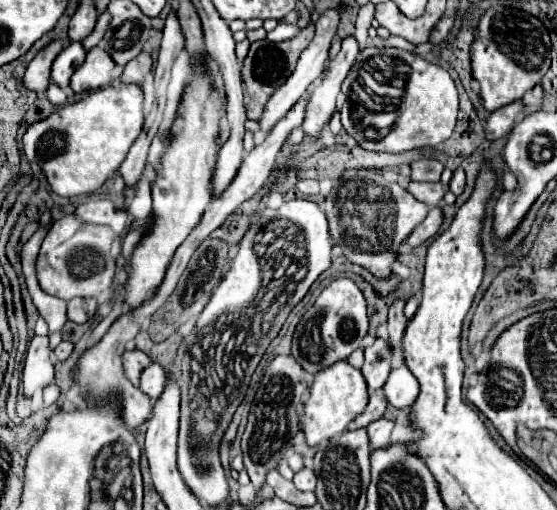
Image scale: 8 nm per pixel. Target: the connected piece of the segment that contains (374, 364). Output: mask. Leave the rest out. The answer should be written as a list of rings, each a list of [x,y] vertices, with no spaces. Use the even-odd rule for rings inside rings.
[[[377,337],[371,347],[365,349],[365,363],[361,367],[361,373],[367,379],[369,389],[381,389],[389,377],[391,371],[391,359],[393,359],[393,347],[387,339]]]

